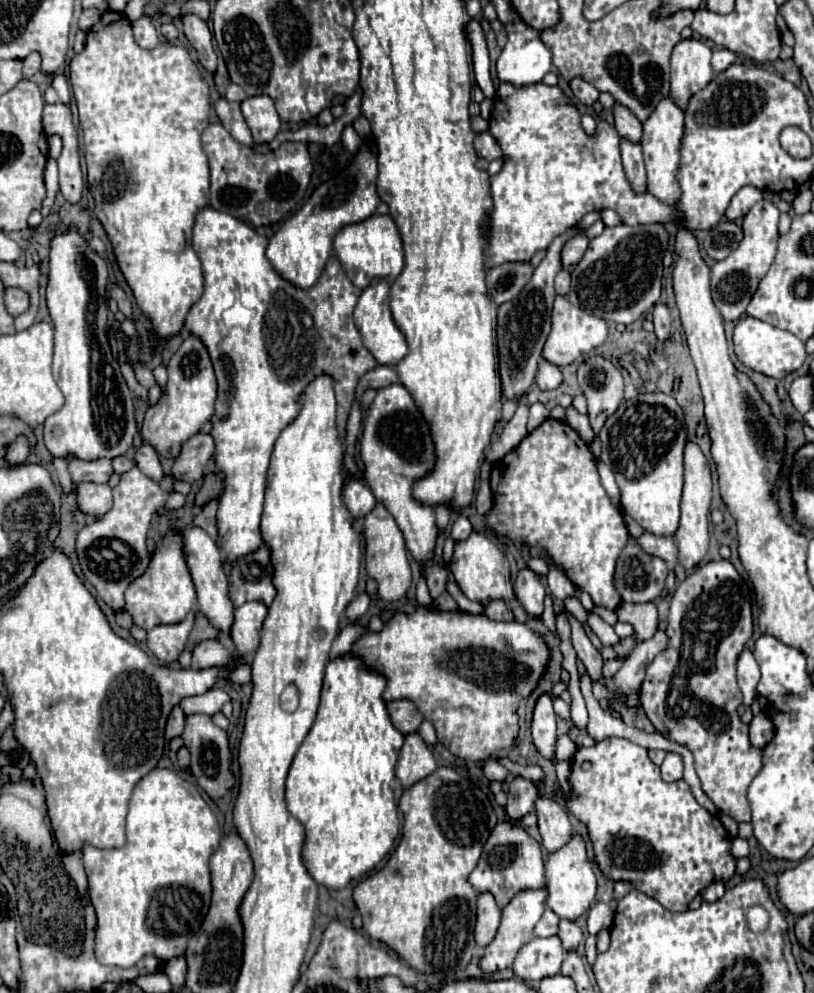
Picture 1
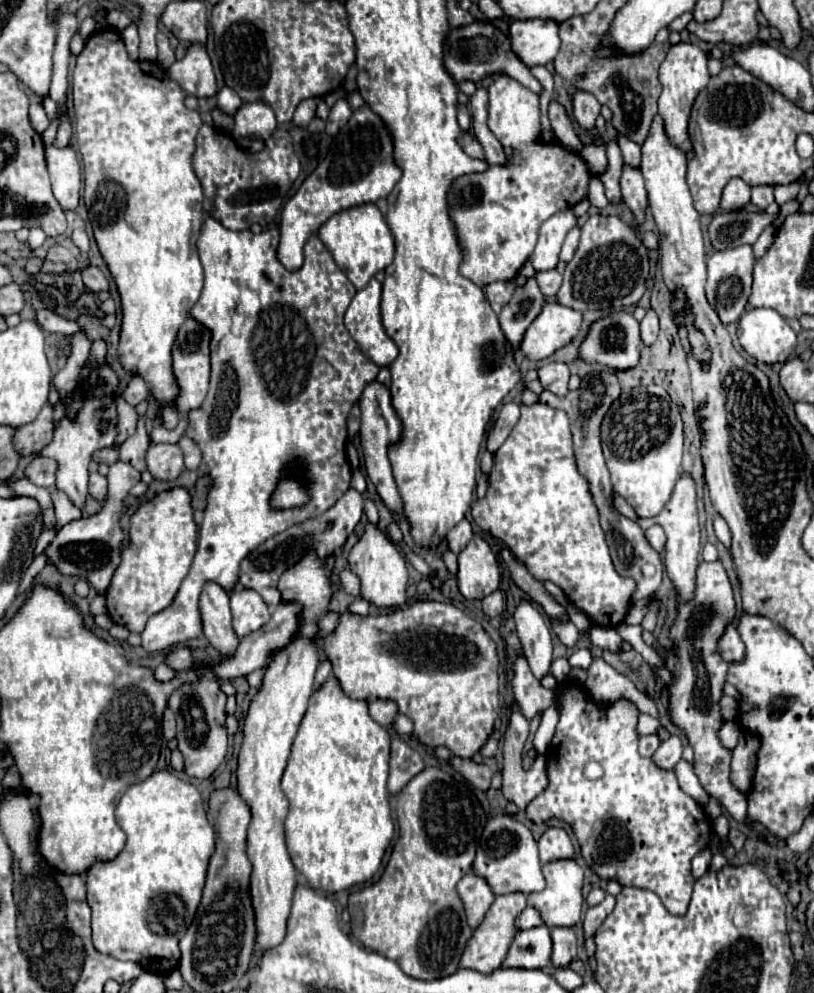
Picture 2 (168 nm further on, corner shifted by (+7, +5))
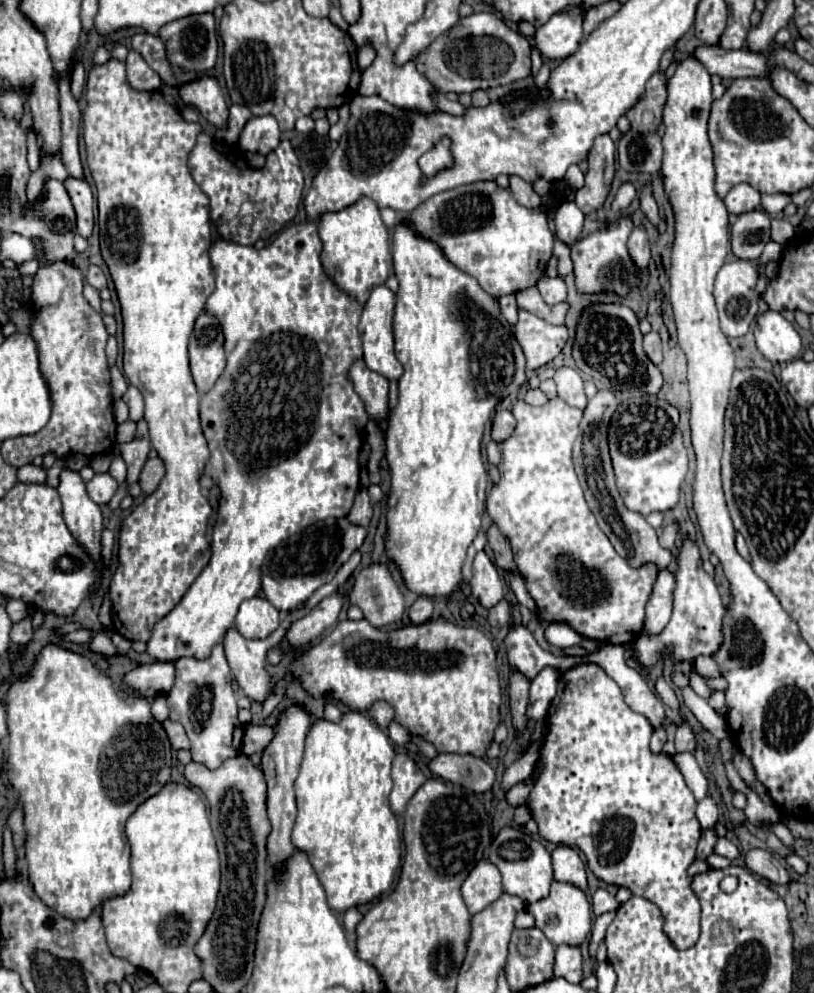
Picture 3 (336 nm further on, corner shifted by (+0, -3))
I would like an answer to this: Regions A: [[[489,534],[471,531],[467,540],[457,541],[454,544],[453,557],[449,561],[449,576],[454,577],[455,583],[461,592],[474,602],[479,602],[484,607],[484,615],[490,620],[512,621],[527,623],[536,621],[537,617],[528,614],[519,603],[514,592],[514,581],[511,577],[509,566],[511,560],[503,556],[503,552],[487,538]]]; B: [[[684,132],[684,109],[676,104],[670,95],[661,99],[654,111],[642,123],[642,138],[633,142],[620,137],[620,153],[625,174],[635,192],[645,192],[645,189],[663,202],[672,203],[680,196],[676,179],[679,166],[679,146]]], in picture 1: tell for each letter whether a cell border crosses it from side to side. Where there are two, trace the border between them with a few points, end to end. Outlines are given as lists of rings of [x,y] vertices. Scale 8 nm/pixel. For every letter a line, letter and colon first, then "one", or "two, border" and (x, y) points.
A: two, border (483, 606), (490, 601), (500, 599), (508, 607), (514, 618)
B: two, border (640, 142), (644, 165), (646, 188)

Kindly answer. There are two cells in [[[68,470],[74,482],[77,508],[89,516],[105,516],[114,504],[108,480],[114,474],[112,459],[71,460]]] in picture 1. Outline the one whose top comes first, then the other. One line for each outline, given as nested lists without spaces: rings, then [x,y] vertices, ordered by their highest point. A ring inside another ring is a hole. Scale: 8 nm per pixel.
[[[98,458],[96,460],[71,460],[68,470],[74,485],[83,482],[108,483],[114,474],[112,459]]]
[[[83,482],[76,484],[73,491],[77,508],[82,514],[99,518],[113,507],[114,498],[108,483]]]

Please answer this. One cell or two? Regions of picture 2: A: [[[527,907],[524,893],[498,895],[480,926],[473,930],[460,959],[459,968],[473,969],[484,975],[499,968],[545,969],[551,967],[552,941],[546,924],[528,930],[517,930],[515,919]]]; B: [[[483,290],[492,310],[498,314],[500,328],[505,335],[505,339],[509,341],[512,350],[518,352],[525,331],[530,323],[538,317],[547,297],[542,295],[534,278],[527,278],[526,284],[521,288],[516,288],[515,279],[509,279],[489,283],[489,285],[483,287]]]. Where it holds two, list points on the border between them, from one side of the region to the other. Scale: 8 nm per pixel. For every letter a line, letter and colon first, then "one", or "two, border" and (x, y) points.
A: two, border (517, 930), (501, 962), (501, 967)
B: two, border (515, 287), (509, 301), (499, 314)

